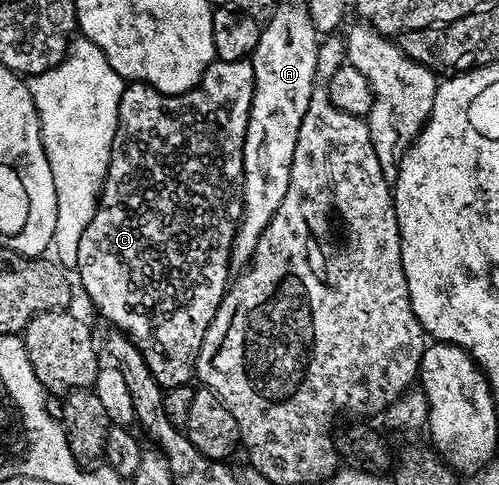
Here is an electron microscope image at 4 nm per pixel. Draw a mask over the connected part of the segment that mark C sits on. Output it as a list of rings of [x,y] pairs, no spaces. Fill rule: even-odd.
[[[246,58],[212,62],[198,84],[183,94],[162,94],[157,88],[146,86],[143,82],[132,82],[123,87],[119,123],[113,136],[111,159],[107,178],[99,195],[99,207],[95,210],[93,220],[89,220],[89,228],[85,228],[85,236],[81,236],[81,244],[77,244],[77,273],[88,300],[99,309],[104,323],[117,327],[131,339],[141,356],[145,356],[145,364],[149,364],[149,372],[153,372],[157,384],[164,388],[186,386],[192,381],[201,340],[205,340],[205,332],[211,329],[213,316],[227,292],[227,270],[232,269],[231,245],[239,226],[239,217],[243,215],[243,145],[254,91],[253,64]]]

